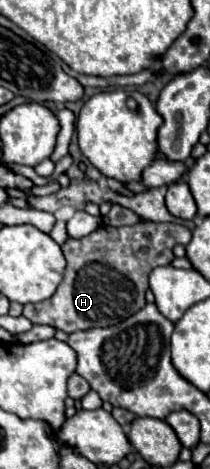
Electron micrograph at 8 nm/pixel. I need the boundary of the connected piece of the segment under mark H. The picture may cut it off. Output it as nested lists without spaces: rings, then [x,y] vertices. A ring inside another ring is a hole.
[[[156,222],[128,226],[128,234],[124,228],[120,232],[108,226],[100,226],[90,236],[68,238],[62,244],[62,252],[68,262],[62,284],[52,298],[38,304],[26,304],[24,316],[32,324],[46,324],[68,334],[114,326],[136,314],[146,304],[144,292],[148,288],[150,272],[156,266],[172,264],[172,248],[176,244],[186,246],[188,242],[190,230],[186,226]]]

